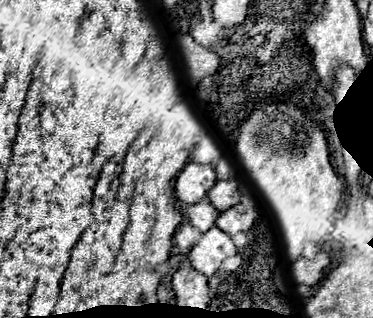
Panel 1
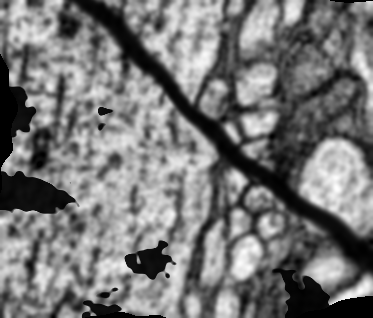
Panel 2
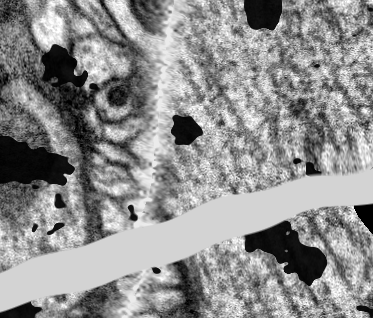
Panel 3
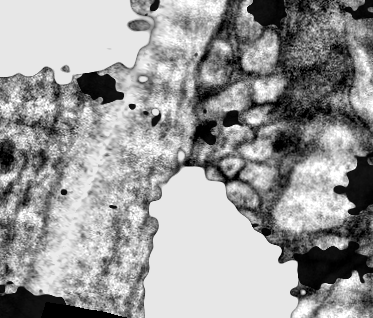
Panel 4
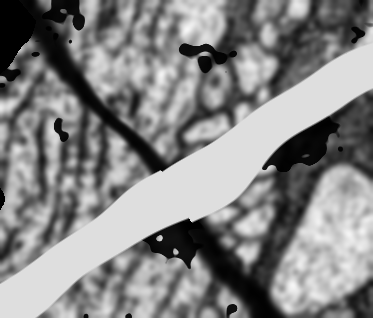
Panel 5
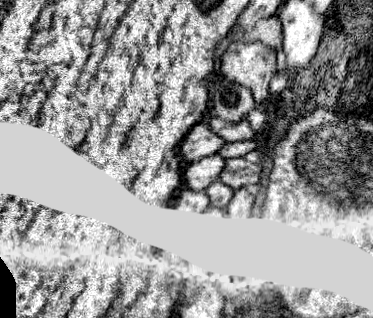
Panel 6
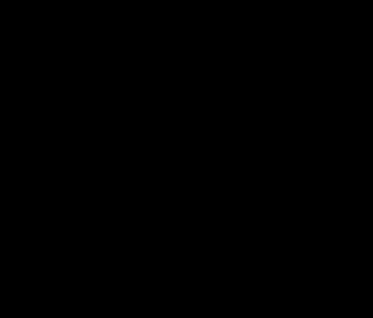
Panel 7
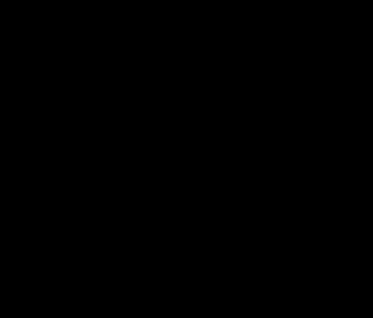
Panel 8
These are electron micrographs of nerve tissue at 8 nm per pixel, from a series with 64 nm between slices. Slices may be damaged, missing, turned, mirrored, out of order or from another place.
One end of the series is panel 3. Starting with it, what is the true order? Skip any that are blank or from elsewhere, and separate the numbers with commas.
3, 6, 1, 5, 2, 4

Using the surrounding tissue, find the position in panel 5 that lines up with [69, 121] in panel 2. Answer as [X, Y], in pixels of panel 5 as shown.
[65, 95]

